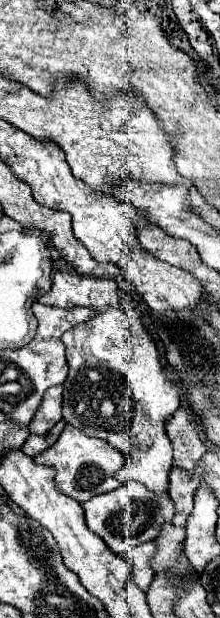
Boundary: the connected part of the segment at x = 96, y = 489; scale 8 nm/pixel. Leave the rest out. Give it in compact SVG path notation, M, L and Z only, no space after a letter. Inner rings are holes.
M65 425L61 437L57 443L43 453L35 457L35 463L51 465L57 469L55 475L55 485L61 493L77 499L79 503L85 503L89 497L95 497L99 493L109 493L117 489L121 483L115 479L119 467L125 465L125 455L111 447L107 441L97 439L97 437L87 437L83 431L75 429L73 425Z

